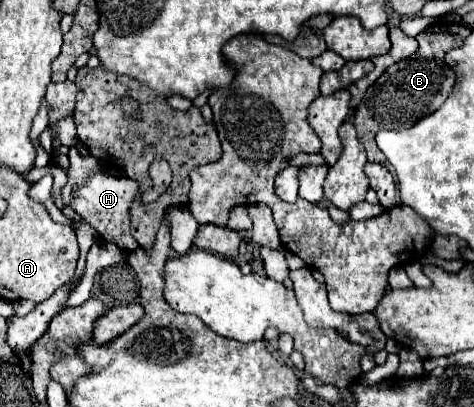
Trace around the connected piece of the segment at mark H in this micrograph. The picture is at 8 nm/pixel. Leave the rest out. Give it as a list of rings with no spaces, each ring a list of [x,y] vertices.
[[[93,173],[89,183],[83,187],[75,187],[71,207],[81,213],[103,237],[103,241],[115,243],[125,253],[137,249],[137,241],[131,235],[131,203],[139,195],[139,185],[127,177],[111,177],[107,173]]]

